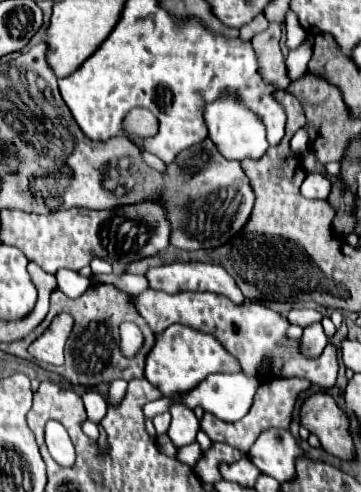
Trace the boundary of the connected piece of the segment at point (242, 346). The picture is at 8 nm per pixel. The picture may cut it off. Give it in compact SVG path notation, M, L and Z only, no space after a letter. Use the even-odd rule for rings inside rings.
M146 289L134 297L134 307L140 313L140 317L146 319L146 323L156 335L166 331L174 323L180 323L204 333L212 333L240 361L242 371L246 375L254 375L262 381L274 375L294 375L294 377L302 377L312 383L318 383L322 387L332 387L336 381L336 373L338 373L336 347L328 345L318 359L306 359L298 351L298 341L286 341L284 337L284 331L290 327L290 323L284 317L280 317L276 311L256 301L234 305L224 295L214 295L214 293L184 291L184 293L168 295L164 291ZM268 355L272 357L272 367L270 371L264 371L262 361Z

